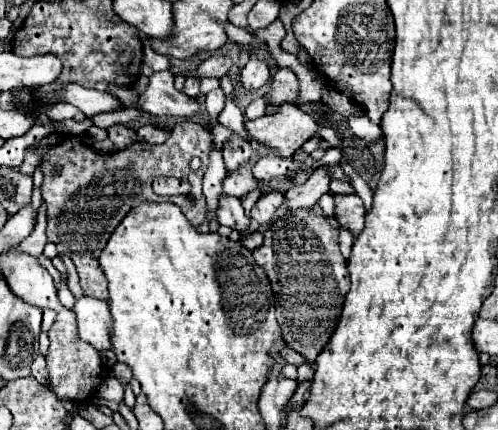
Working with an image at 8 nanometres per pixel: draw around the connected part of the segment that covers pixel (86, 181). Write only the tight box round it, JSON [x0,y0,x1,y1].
[30,121,212,301]

